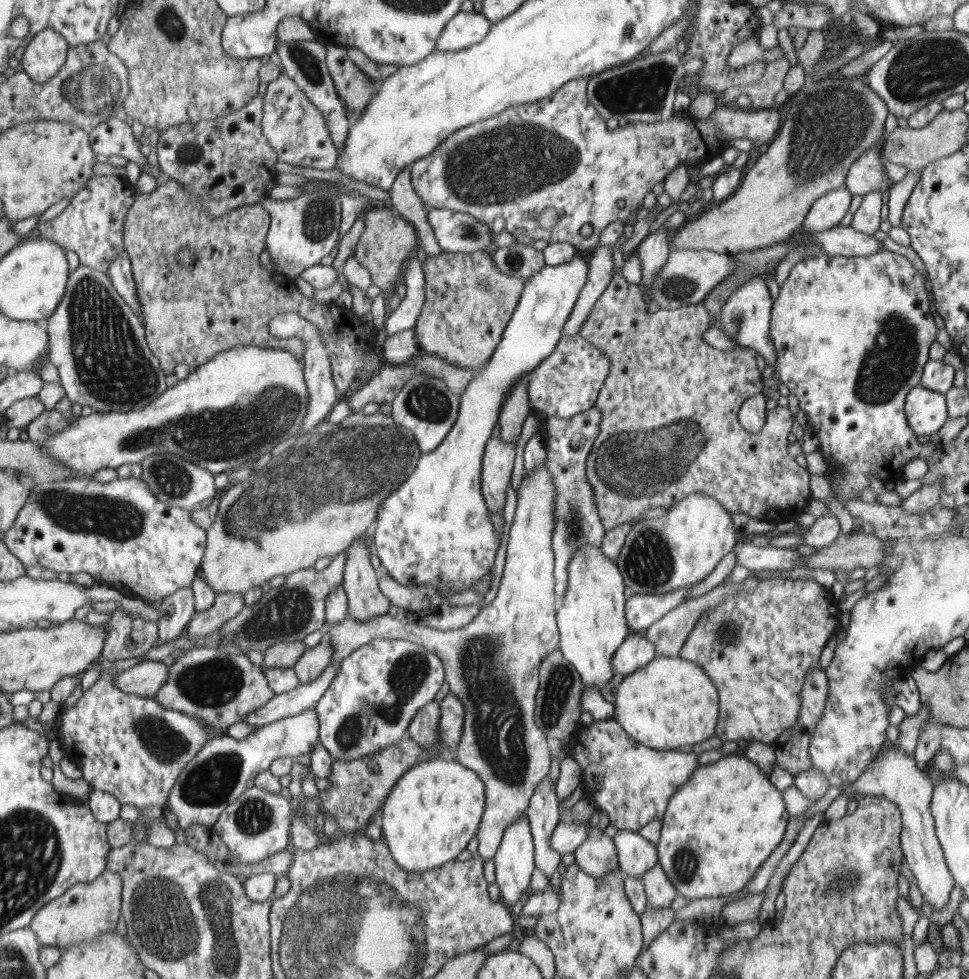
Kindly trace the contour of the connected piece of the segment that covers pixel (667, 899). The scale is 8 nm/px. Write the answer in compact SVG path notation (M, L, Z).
M657 864L652 871L641 877L646 896L647 906L652 908L670 908L672 901L679 892L674 888L664 870Z

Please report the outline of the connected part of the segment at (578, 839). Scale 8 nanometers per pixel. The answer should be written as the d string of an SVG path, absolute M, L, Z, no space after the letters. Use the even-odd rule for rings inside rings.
M561 820L550 836L550 847L562 856L573 854L578 846L588 838L588 832L590 832L589 823Z

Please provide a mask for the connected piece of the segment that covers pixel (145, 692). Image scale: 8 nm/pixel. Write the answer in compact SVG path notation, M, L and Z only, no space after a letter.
M142 661L118 674L118 688L129 694L154 697L169 682L170 668L160 661Z

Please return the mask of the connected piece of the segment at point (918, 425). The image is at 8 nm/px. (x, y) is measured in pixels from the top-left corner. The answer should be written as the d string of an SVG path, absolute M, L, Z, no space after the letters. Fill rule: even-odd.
M919 385L906 395L904 412L916 436L930 436L946 422L947 400L945 395Z

